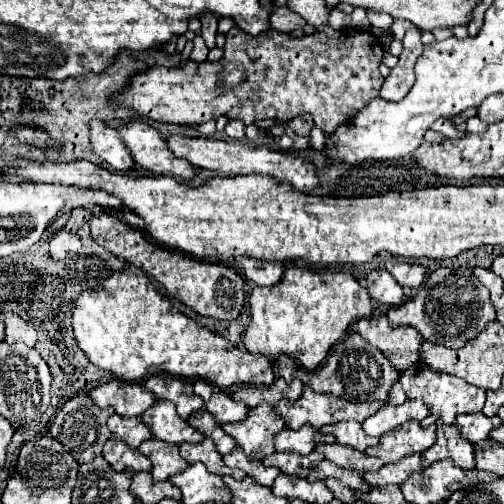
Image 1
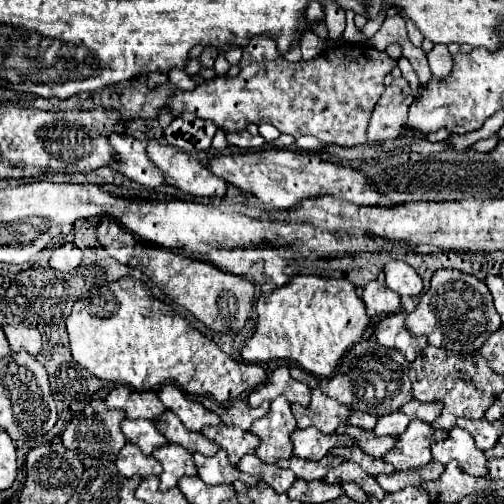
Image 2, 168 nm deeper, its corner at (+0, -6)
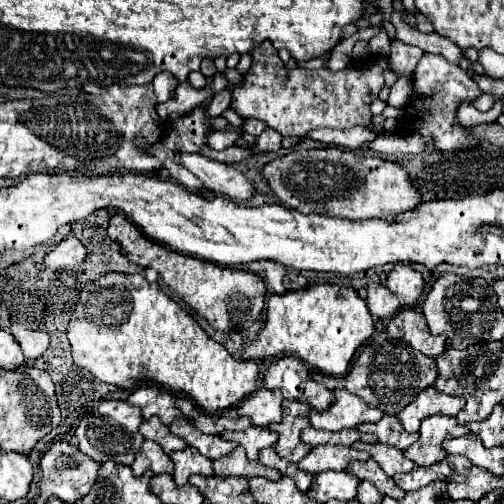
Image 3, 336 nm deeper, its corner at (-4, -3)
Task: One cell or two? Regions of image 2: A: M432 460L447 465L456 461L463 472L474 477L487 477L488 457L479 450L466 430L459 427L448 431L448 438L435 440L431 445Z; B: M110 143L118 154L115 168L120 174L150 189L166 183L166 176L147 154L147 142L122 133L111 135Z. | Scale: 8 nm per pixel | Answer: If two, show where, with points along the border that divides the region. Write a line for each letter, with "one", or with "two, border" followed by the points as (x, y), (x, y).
A: one
B: one

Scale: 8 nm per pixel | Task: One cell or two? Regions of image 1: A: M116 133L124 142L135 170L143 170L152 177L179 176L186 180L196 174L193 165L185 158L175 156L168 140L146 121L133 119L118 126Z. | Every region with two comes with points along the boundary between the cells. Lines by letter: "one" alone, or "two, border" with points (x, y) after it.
A: one

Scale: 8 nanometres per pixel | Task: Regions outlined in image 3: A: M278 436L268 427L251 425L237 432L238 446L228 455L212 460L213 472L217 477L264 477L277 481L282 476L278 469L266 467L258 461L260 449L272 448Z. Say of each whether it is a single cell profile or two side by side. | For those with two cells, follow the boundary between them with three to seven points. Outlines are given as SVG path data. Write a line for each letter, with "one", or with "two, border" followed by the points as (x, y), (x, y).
A: two, border (238, 446), (240, 445), (244, 449), (245, 455), (250, 460), (257, 460)

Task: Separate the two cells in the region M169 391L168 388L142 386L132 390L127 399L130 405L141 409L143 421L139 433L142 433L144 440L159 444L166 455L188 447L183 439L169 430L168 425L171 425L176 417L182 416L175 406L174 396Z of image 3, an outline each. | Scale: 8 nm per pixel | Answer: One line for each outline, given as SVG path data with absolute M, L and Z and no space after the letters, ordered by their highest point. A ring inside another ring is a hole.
M142 386L132 390L127 401L141 409L143 420L156 416L164 425L171 425L182 414L169 391L168 388Z
M156 416L143 420L139 427L139 433L142 433L144 440L155 441L159 444L166 455L188 447L183 439L173 435L168 425L164 425Z

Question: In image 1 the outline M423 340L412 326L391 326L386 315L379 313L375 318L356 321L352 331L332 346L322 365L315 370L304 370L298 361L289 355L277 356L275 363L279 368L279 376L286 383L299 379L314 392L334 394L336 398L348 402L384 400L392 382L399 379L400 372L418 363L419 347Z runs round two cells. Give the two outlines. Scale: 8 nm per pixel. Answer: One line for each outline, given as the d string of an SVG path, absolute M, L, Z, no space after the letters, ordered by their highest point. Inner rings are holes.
M379 313L375 318L356 321L352 331L360 334L375 349L381 350L399 373L418 363L419 347L424 339L412 326L391 326L386 315Z
M353 331L348 332L342 341L332 346L322 365L315 370L304 370L298 361L289 355L277 356L275 363L279 368L278 374L284 382L291 383L294 379L299 379L314 392L334 394L336 398L348 402L384 400L388 396L392 382L400 377L399 371L393 368L381 350L375 349L360 334Z

